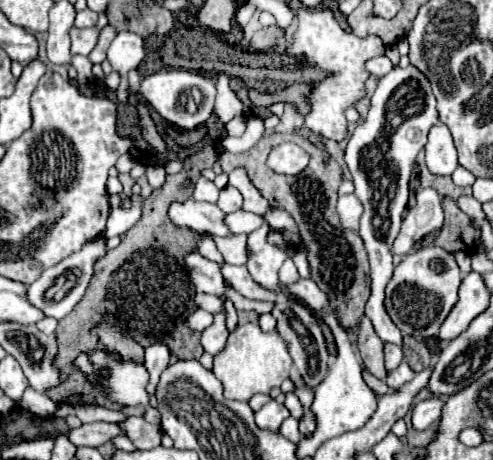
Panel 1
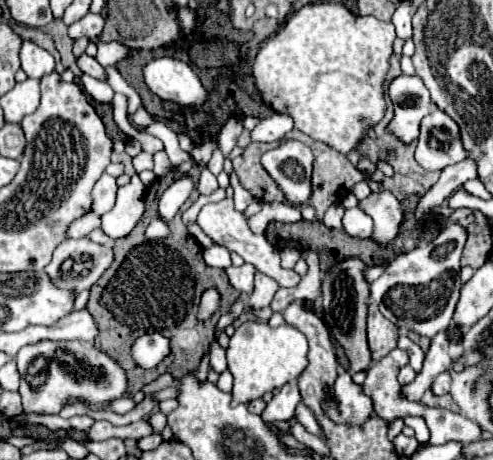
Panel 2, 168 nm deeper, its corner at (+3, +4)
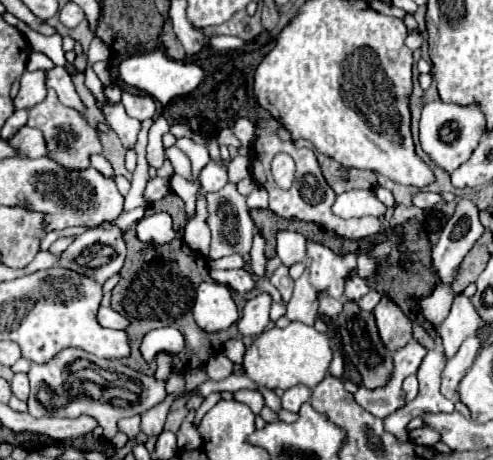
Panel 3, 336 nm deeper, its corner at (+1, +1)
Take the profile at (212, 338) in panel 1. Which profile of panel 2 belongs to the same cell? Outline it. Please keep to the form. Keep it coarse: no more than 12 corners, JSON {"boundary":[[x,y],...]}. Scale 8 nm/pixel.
{"boundary":[[217,341],[211,349],[211,369],[223,373],[227,369],[225,349]]}

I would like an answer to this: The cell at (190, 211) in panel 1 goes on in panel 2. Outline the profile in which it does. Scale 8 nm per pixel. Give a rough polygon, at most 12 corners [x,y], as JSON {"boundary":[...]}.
{"boundary":[[233,197],[201,207],[197,225],[281,287],[299,275],[255,235]]}

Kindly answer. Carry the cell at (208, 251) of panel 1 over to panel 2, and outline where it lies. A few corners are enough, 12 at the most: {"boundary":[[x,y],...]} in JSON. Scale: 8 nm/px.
{"boundary":[[225,247],[203,249],[209,267],[227,269],[231,255]]}

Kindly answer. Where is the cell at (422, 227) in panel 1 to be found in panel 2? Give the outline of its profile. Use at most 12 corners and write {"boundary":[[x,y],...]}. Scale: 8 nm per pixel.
{"boundary":[[463,159],[441,171],[421,197],[417,219],[431,211],[465,181],[477,179],[477,163]]}

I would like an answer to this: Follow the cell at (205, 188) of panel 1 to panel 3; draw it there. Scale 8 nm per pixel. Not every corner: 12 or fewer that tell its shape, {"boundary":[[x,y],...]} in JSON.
{"boundary":[[213,160],[201,170],[203,192],[217,192],[227,184],[227,166]]}

